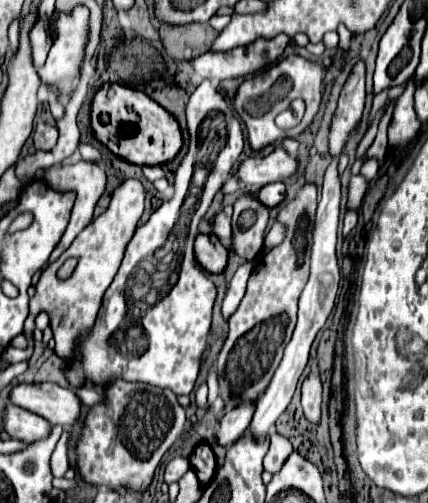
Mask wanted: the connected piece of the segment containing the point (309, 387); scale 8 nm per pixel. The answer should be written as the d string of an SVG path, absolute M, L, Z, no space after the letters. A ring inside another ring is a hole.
M318 367L304 379L302 383L302 407L308 421L320 421L320 407L322 407L322 381Z

